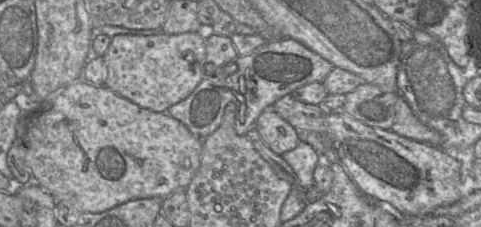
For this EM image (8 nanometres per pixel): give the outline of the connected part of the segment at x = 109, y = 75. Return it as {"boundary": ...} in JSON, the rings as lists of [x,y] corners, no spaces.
{"boundary":[[[186,32],[182,34],[164,34],[154,36],[116,35],[103,56],[105,64],[104,85],[121,97],[155,112],[167,112],[168,109],[187,98],[205,75],[206,33]]]}

